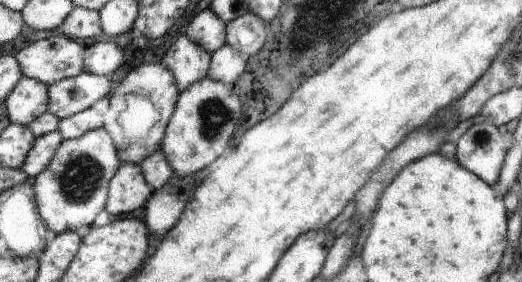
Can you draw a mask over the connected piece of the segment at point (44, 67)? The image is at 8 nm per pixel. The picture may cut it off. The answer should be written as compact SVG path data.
M68 35L32 43L17 54L23 73L49 87L86 72L86 47Z

